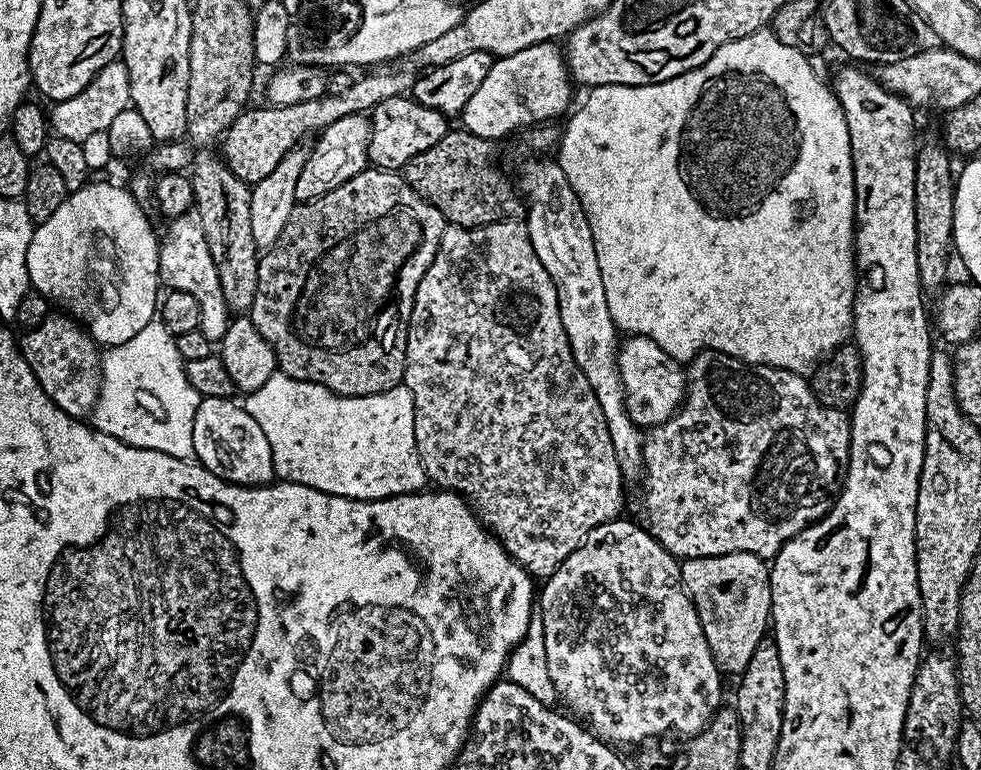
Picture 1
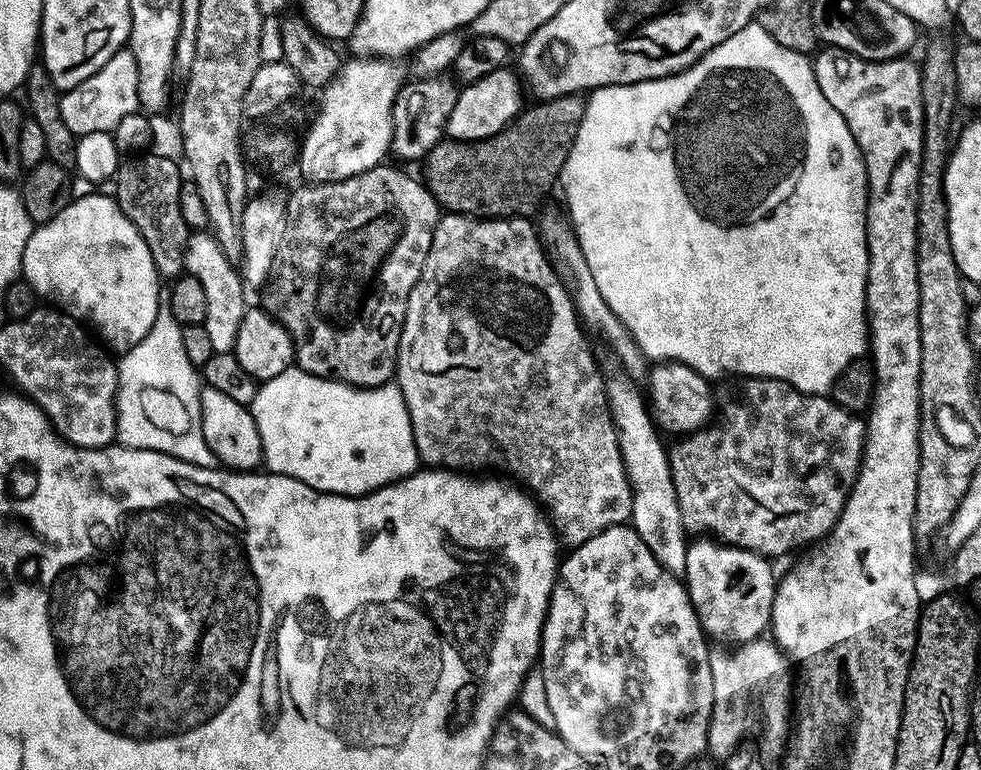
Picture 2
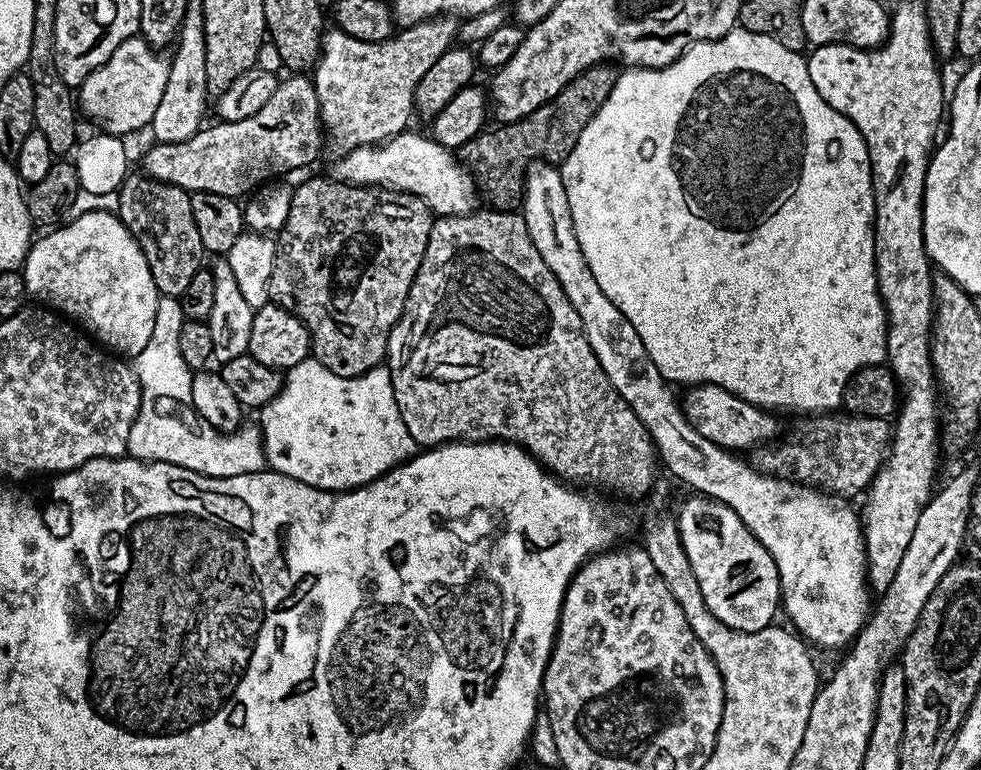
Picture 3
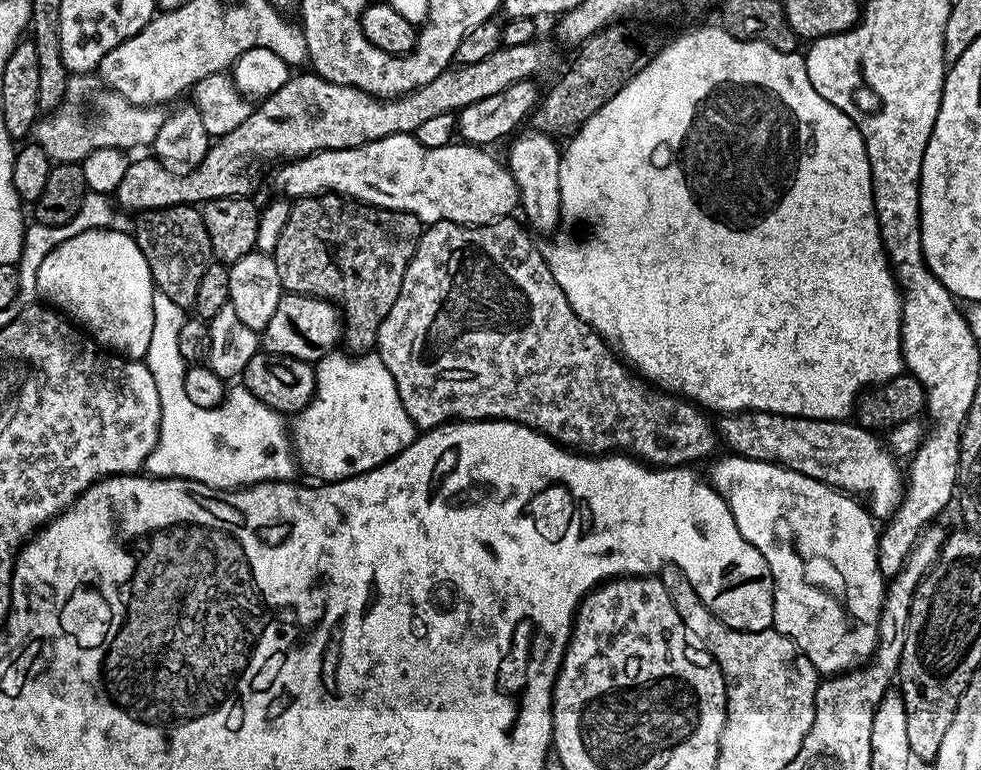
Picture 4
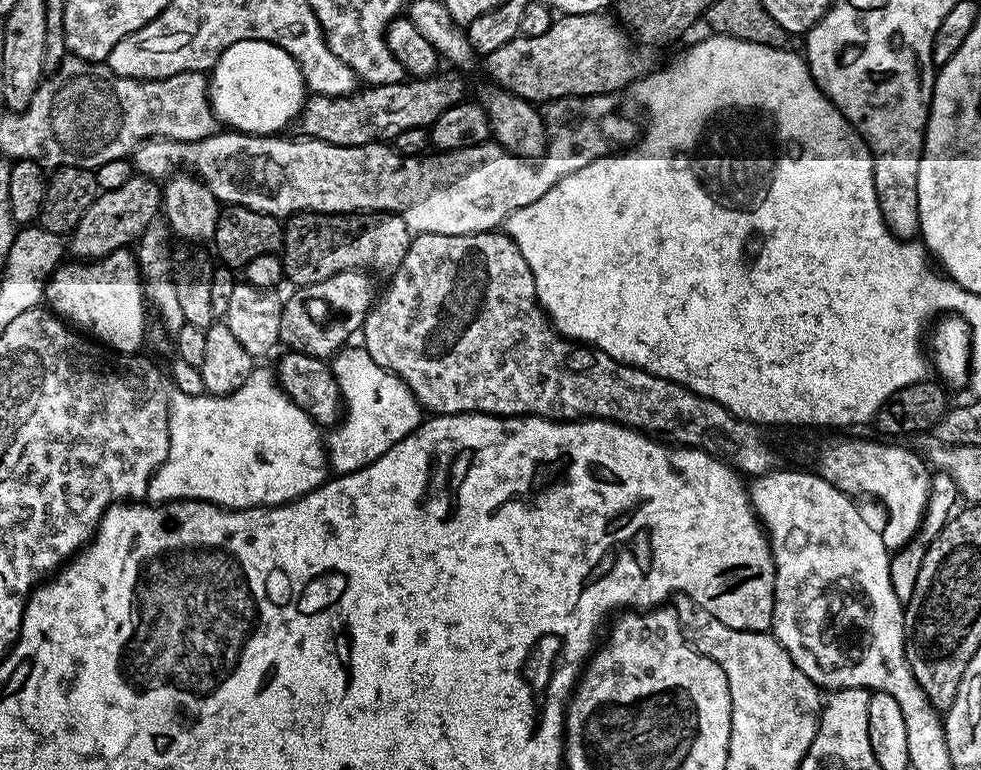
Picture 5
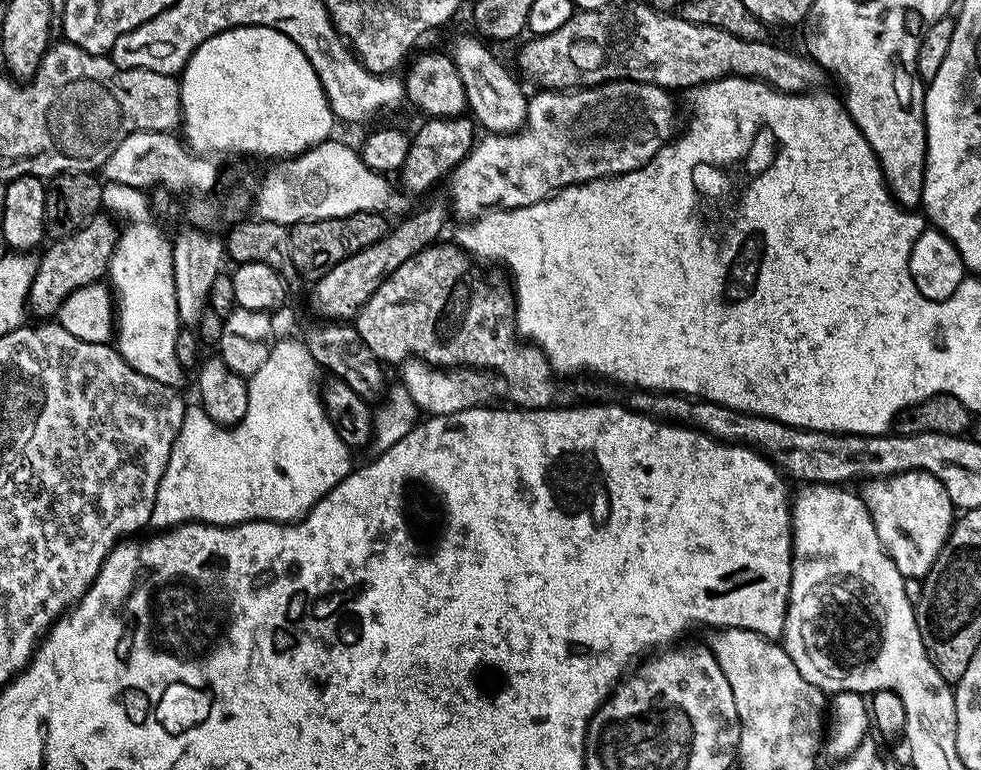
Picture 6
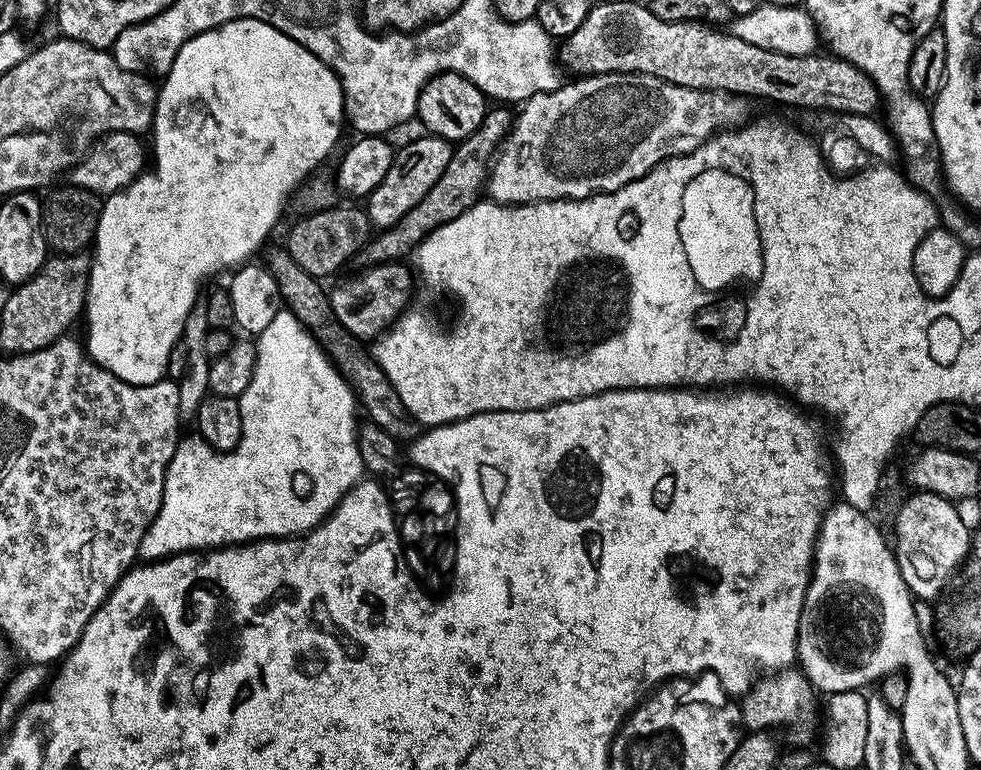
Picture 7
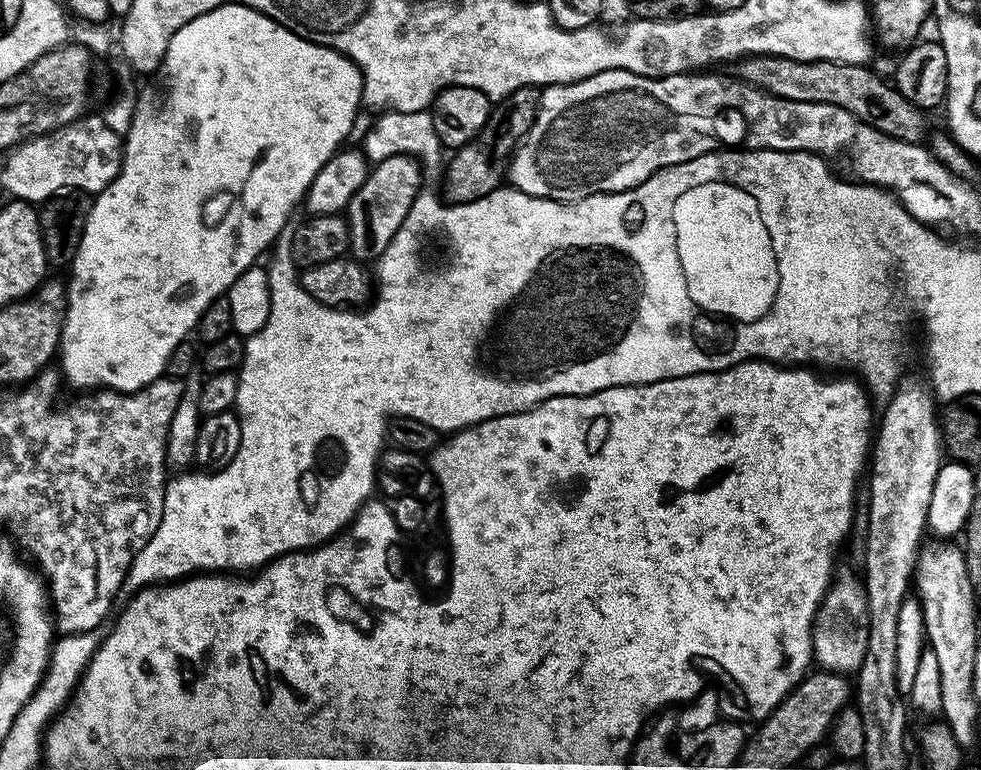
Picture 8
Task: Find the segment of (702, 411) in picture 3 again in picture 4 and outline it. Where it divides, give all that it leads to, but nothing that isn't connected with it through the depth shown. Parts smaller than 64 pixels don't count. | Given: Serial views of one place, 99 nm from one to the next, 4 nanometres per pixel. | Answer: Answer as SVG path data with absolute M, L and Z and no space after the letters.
M737 412L724 414L718 420L718 436L721 441L729 444L731 451L737 456L745 456L758 462L780 464L784 468L794 470L798 474L806 474L806 478L814 478L830 488L838 488L845 494L856 492L872 492L870 512L873 517L887 518L896 511L900 497L906 491L906 480L902 468L898 465L897 457L893 456L886 447L885 441L880 440L875 431L861 428L855 422L843 420L819 420L818 418L802 418L787 416L773 412Z

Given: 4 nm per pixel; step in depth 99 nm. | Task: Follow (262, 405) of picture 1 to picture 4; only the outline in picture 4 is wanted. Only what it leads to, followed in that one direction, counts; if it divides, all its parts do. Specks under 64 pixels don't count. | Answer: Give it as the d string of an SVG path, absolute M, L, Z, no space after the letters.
M334 350L329 356L315 361L314 367L316 392L312 395L312 401L290 420L292 451L302 472L313 476L316 479L313 481L345 480L369 472L388 460L396 459L398 453L415 442L418 435L416 423L410 414L406 414L398 398L398 386L394 386L394 378L380 361L379 355L360 354L353 358L343 351Z

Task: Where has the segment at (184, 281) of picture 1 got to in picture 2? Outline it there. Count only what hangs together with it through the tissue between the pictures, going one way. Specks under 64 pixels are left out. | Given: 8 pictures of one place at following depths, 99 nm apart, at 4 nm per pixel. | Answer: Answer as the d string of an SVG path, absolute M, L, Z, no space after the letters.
M196 230L191 233L186 246L185 264L187 275L198 278L206 289L206 318L203 326L210 334L210 343L216 352L231 352L234 338L238 338L238 326L242 326L244 292L246 285L240 279L237 265L226 258L222 246L218 246L216 237L208 230Z

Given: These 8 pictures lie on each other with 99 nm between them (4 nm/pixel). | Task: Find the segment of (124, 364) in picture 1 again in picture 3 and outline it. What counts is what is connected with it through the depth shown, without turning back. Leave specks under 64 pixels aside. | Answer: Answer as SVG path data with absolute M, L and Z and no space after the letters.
M161 295L154 318L154 334L150 342L146 342L146 350L134 357L134 371L140 383L140 409L134 426L130 426L127 455L133 460L157 460L182 466L214 478L265 471L264 437L255 423L241 423L236 431L225 434L192 409L190 372L178 350L178 333L184 322L179 299Z

